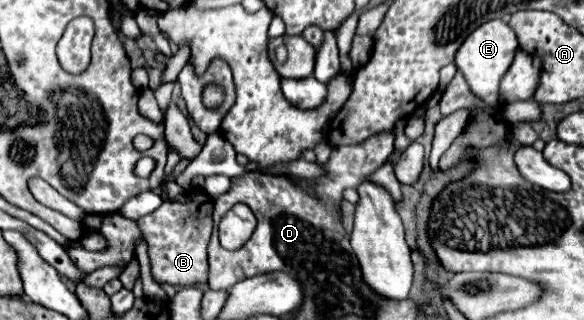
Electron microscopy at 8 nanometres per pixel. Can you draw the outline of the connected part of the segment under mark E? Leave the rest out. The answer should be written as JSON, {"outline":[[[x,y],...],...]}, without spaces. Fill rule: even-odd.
{"outline":[[[492,19],[480,25],[476,31],[472,31],[466,41],[460,45],[456,53],[456,67],[458,71],[466,77],[470,91],[486,105],[486,107],[496,107],[498,105],[498,83],[508,71],[514,55],[518,51],[518,41],[514,31],[504,23],[502,19]]]}

